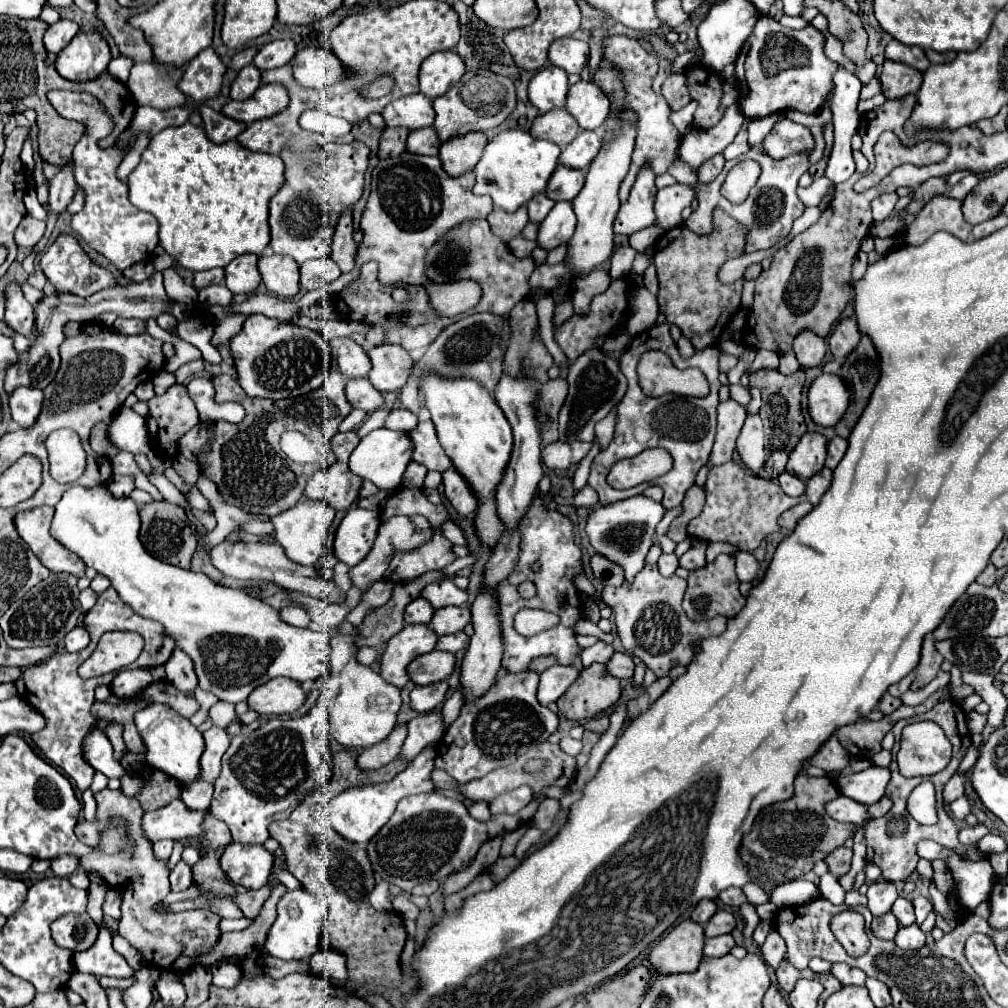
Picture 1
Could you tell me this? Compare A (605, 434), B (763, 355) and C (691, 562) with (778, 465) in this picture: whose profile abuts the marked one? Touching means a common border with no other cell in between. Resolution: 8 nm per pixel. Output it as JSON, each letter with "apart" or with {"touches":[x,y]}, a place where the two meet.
{"A":"apart","B":{"touches":[763,368]},"C":"apart"}

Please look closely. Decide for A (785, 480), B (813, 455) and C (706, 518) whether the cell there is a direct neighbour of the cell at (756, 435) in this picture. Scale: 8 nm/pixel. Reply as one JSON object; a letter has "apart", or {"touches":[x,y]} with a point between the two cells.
{"A":"apart","B":"apart","C":{"touches":[746,466]}}

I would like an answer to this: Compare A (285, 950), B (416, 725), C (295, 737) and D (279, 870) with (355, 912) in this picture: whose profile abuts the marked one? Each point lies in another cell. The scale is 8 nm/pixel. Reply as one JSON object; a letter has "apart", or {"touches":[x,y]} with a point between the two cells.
{"A":{"touches":[308,891]},"B":{"touches":[402,759]},"C":{"touches":[267,828]},"D":{"touches":[288,868]}}

